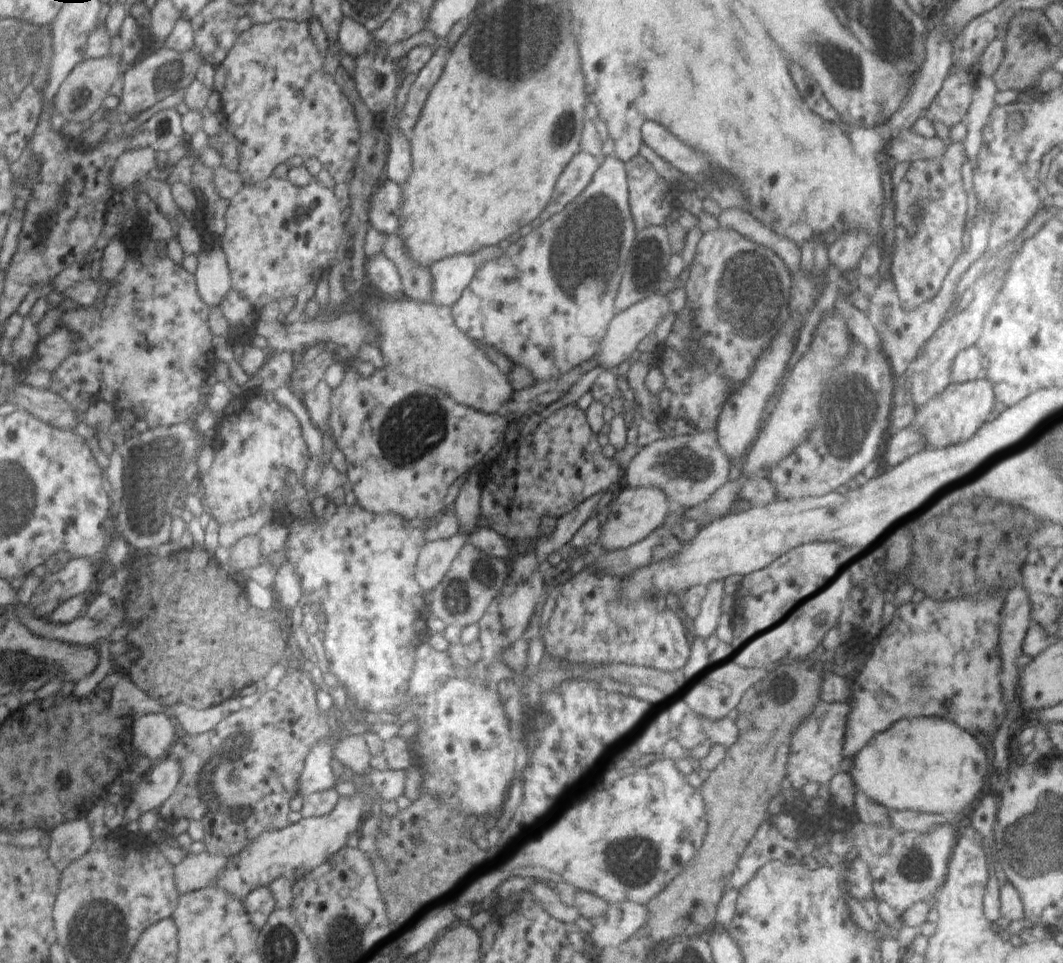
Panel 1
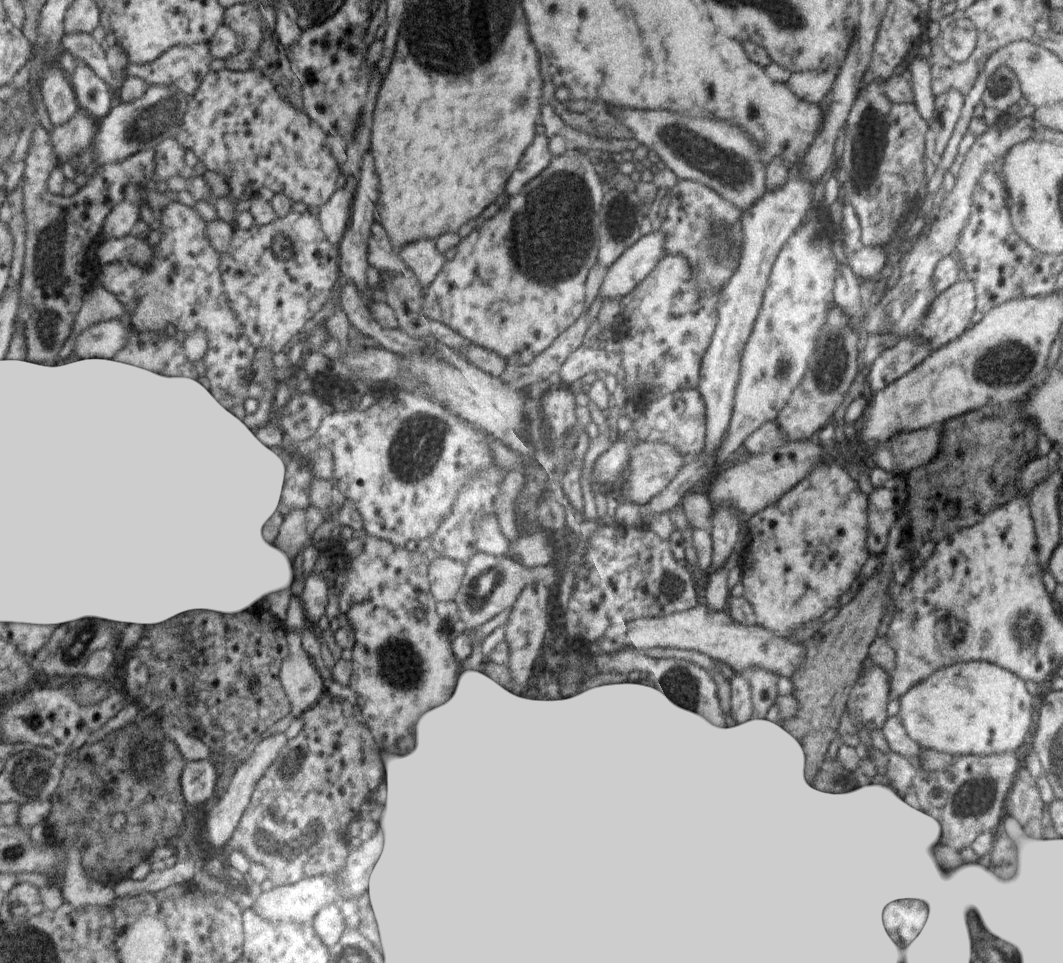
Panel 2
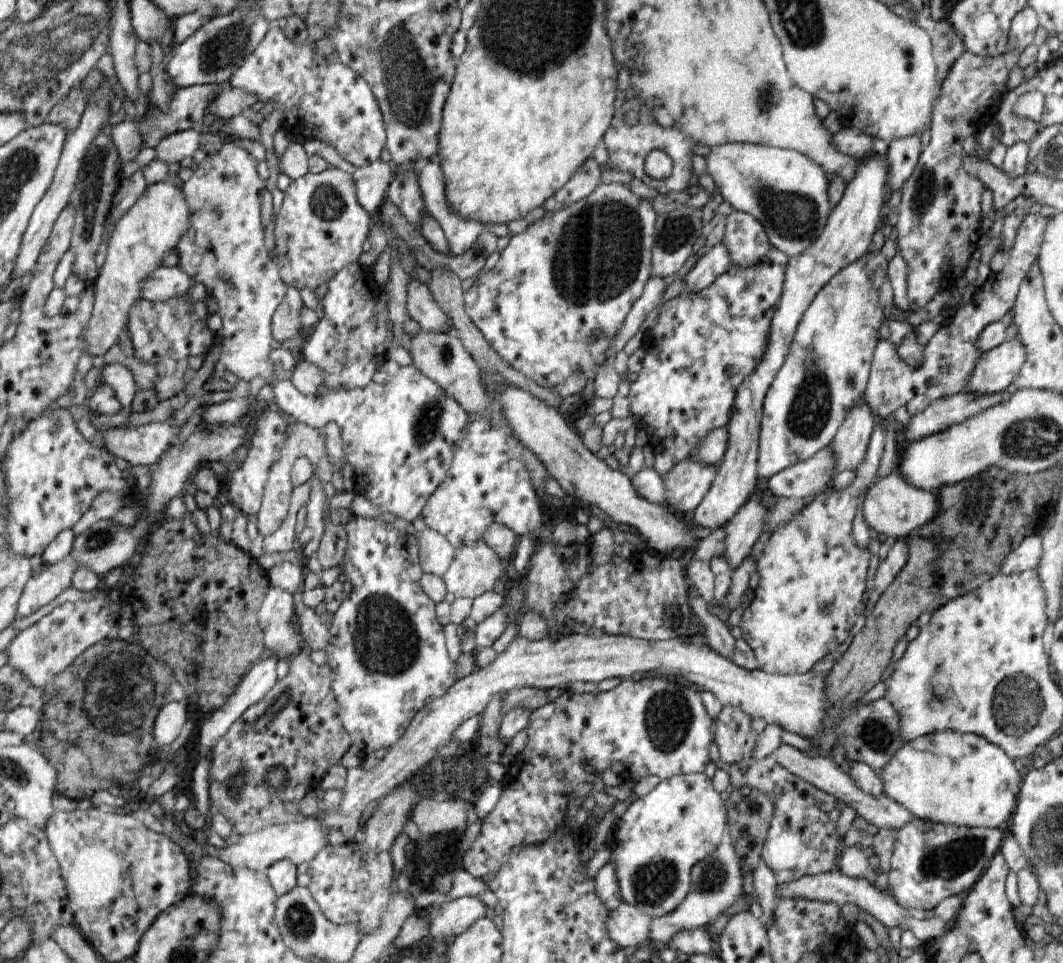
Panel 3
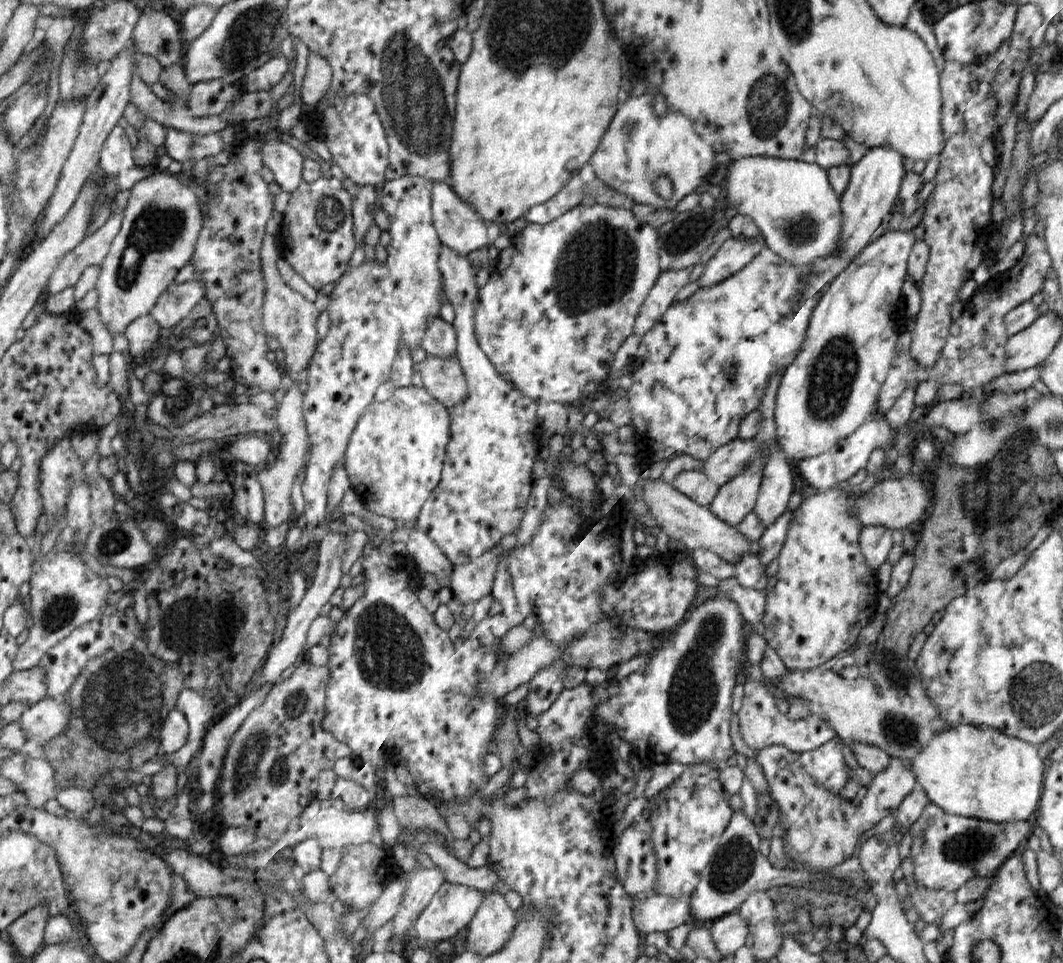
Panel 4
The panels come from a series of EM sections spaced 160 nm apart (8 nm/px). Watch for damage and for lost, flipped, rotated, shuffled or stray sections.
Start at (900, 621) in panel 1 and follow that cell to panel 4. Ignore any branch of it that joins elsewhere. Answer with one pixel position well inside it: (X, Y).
(999, 659)

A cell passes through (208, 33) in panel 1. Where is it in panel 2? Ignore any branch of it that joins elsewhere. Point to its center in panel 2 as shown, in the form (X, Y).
(183, 68)

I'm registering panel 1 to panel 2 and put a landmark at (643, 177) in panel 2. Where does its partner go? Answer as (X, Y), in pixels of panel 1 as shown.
(692, 213)

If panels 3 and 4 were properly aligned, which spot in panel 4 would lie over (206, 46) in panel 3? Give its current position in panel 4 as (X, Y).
(196, 57)

